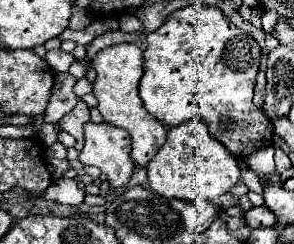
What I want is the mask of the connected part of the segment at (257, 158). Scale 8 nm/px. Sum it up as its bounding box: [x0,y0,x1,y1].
[244,146,276,176]

